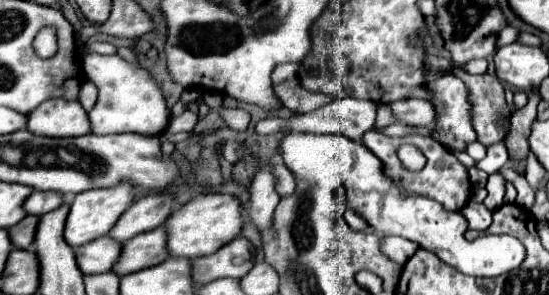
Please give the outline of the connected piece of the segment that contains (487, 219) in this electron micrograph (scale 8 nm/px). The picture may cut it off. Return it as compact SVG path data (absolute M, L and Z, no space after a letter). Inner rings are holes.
M469 201L465 205L465 209L461 209L463 215L467 215L467 221L469 221L469 227L471 229L477 229L477 231L487 231L489 225L491 225L491 211L485 209L481 203L475 203L475 201Z

